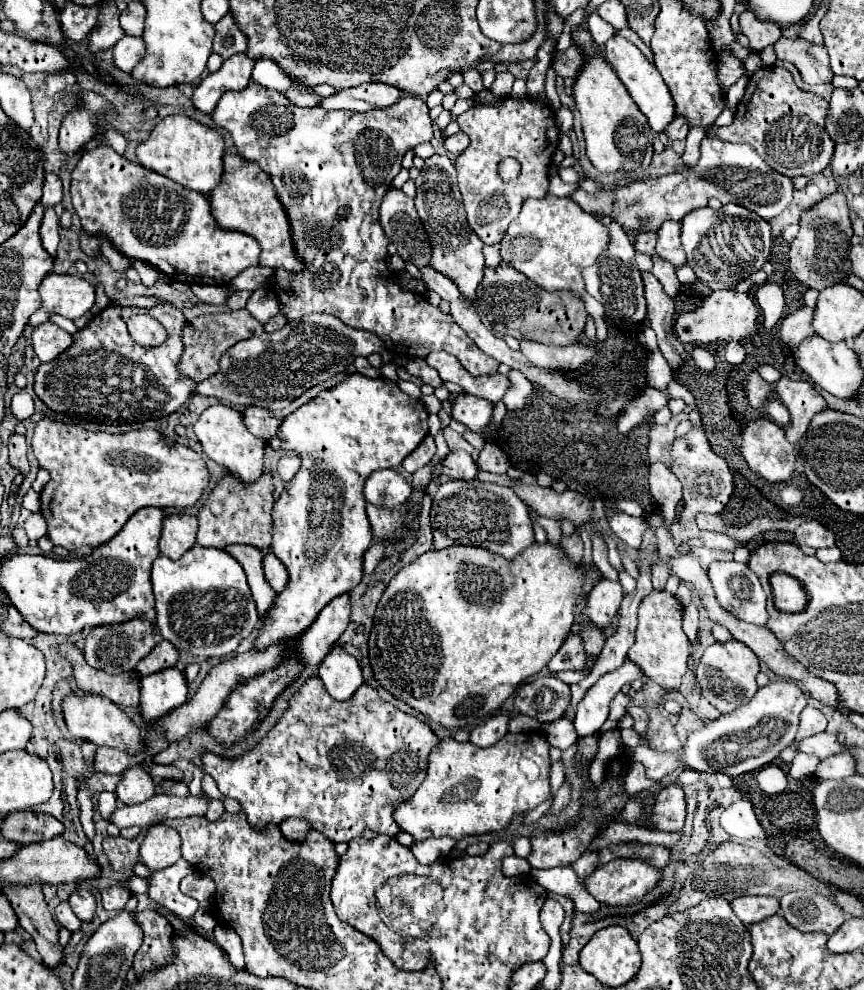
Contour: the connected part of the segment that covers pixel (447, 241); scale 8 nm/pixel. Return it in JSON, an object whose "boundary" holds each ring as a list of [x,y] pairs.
{"boundary":[[[437,153],[425,159],[425,165],[419,177],[415,179],[415,185],[417,185],[415,207],[433,245],[431,267],[451,277],[459,285],[459,291],[469,301],[473,301],[475,289],[483,279],[483,267],[485,267],[485,257],[481,253],[483,241],[477,237],[477,233],[473,233],[473,229],[467,223],[461,193],[457,189],[457,173],[451,159],[447,155],[437,155]]]}

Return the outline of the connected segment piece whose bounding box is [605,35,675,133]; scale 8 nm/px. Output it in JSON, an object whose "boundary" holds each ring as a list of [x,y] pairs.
{"boundary":[[[613,35],[605,43],[605,57],[611,63],[611,67],[615,69],[621,83],[627,87],[629,95],[633,97],[633,101],[637,103],[641,113],[647,117],[649,127],[655,133],[665,133],[667,125],[675,119],[675,101],[671,99],[671,93],[669,93],[665,81],[661,79],[659,71],[645,59],[645,55],[633,43],[629,43],[627,39],[623,39],[619,35]]]}

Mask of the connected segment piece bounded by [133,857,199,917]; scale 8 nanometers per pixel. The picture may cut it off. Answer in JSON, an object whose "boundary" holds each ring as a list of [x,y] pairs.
{"boundary":[[[181,857],[177,863],[173,863],[171,867],[163,869],[163,871],[149,871],[145,863],[137,861],[133,865],[133,873],[139,875],[139,877],[145,877],[151,881],[151,887],[149,887],[149,897],[161,905],[165,905],[167,909],[171,909],[173,913],[177,915],[183,915],[183,917],[193,917],[195,911],[199,909],[199,903],[197,899],[193,897],[187,897],[179,891],[179,881],[187,875],[187,873],[193,873],[193,867]]]}

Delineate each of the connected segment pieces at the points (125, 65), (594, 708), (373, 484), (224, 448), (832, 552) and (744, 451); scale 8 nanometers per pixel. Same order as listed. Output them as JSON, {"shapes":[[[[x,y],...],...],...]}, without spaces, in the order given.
{"shapes":[[[[125,35],[115,47],[113,47],[113,65],[125,73],[129,73],[139,59],[145,55],[145,43],[141,37],[129,37]]],[[[625,661],[619,669],[603,675],[583,697],[575,715],[575,729],[581,737],[593,735],[601,729],[609,715],[611,699],[621,691],[625,683],[643,679],[643,671],[635,661]]],[[[383,469],[373,471],[373,475],[367,477],[363,493],[369,503],[379,507],[395,507],[411,497],[411,485],[395,469]]],[[[213,405],[207,407],[201,417],[197,419],[197,423],[193,425],[193,431],[205,451],[205,455],[209,459],[213,459],[215,463],[223,465],[225,469],[229,469],[231,473],[235,473],[239,479],[243,479],[245,483],[253,483],[259,479],[261,469],[263,469],[263,449],[265,443],[257,437],[253,437],[247,427],[243,425],[241,419],[241,411],[231,409],[227,405]]],[[[825,547],[825,549],[817,549],[817,553],[815,553],[815,557],[819,559],[819,561],[839,561],[841,559],[841,551],[839,551],[839,547]]],[[[757,419],[741,433],[741,455],[749,467],[769,483],[789,481],[795,473],[795,449],[787,441],[783,427],[769,419]]]]}

